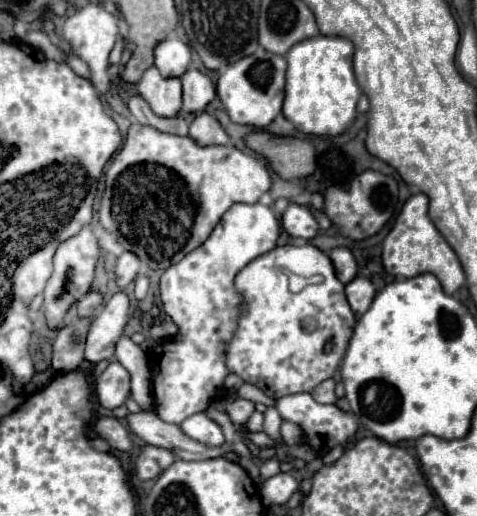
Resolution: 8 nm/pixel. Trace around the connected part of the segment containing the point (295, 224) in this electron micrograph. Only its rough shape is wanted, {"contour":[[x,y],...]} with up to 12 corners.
{"contour":[[290,204],[282,226],[292,238],[312,240],[318,222],[310,208]]}

